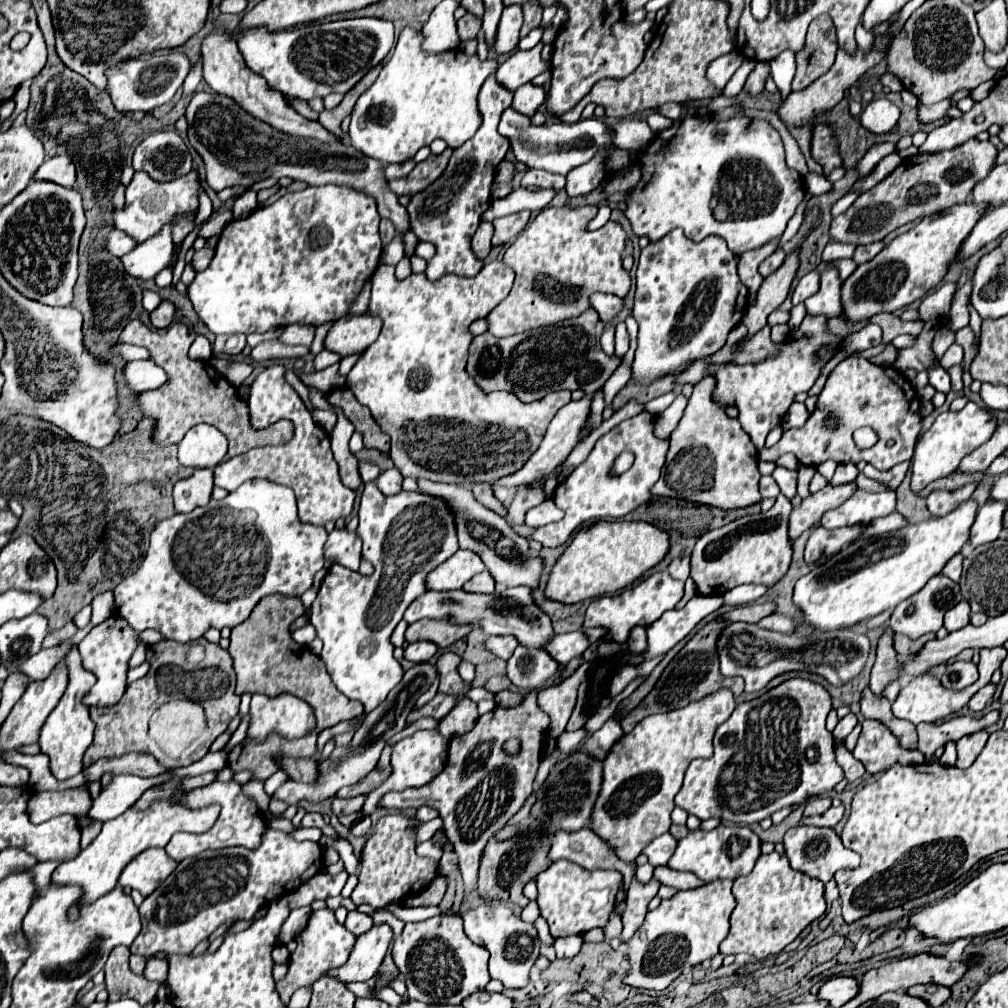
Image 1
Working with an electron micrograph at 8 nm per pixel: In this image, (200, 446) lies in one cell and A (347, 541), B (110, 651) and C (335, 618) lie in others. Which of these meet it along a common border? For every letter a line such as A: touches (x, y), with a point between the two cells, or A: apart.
A: apart
B: apart
C: apart

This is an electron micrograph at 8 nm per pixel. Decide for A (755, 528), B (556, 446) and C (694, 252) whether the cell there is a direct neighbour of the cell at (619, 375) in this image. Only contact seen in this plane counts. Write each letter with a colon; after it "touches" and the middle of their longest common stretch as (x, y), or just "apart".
A: apart
B: touches (603, 396)
C: touches (632, 362)

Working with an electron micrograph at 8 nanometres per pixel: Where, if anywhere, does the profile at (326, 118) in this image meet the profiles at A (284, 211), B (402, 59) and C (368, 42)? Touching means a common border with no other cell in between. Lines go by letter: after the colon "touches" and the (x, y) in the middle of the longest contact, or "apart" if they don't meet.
A: apart
B: touches (365, 89)
C: touches (362, 77)

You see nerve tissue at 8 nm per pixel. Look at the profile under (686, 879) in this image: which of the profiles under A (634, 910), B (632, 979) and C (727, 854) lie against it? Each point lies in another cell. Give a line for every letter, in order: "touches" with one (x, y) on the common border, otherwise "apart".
A: touches (657, 879)
B: touches (692, 888)
C: touches (686, 871)

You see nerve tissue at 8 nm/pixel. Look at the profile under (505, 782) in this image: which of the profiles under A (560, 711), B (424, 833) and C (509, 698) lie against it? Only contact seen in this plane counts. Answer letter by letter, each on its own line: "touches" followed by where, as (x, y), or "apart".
A: touches (543, 712)
B: touches (443, 822)
C: touches (513, 706)

